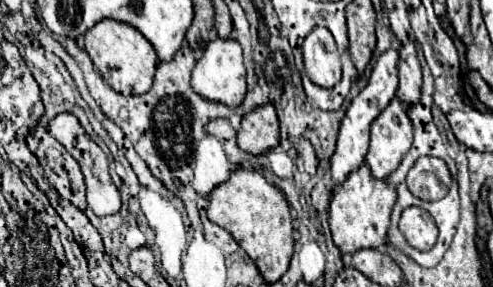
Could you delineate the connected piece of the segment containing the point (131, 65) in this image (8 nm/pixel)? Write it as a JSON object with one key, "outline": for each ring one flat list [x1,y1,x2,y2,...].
{"outline":[[113,19,99,21,93,29,85,33,85,51,89,53,95,69,101,77,121,95,143,95,151,89,155,69,157,69,157,55,153,45,131,25,119,23]]}

